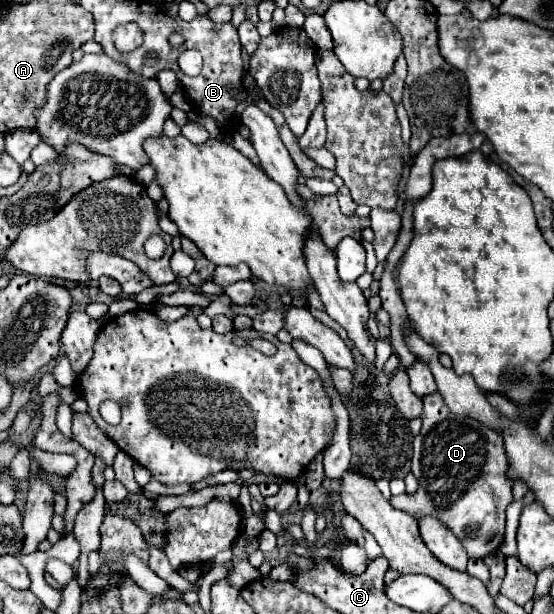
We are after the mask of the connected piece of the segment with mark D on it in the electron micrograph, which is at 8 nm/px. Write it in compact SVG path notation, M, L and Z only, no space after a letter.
M438 391L426 395L422 401L424 401L422 431L414 439L414 455L412 455L412 473L418 479L418 489L410 497L406 497L406 493L392 497L390 503L402 511L408 511L414 517L420 515L438 517L462 541L470 557L484 559L486 555L498 551L498 547L502 545L504 527L506 527L506 507L512 503L512 479L508 477L510 461L504 451L502 433L490 429L488 425L480 425L472 417L462 417L462 421L452 421L454 415L446 407Z

